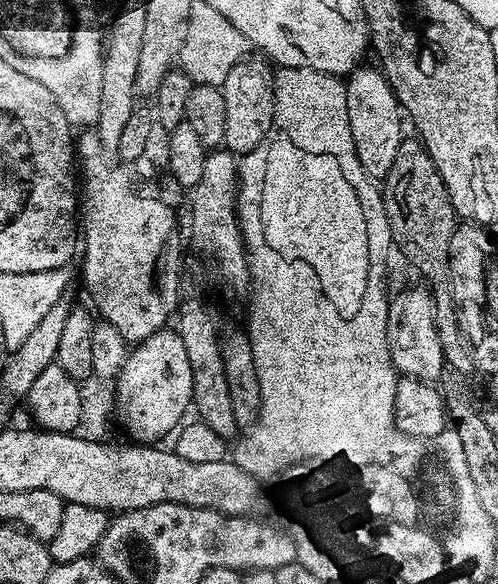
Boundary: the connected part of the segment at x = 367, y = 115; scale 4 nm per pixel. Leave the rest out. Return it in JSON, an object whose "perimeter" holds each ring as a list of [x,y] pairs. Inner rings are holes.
{"perimeter":[[[359,67],[349,74],[345,82],[348,125],[352,127],[352,139],[360,165],[368,177],[384,179],[392,169],[392,163],[396,160],[397,151],[404,138],[404,113],[398,104],[398,96],[392,91],[381,68],[373,68]]]}

